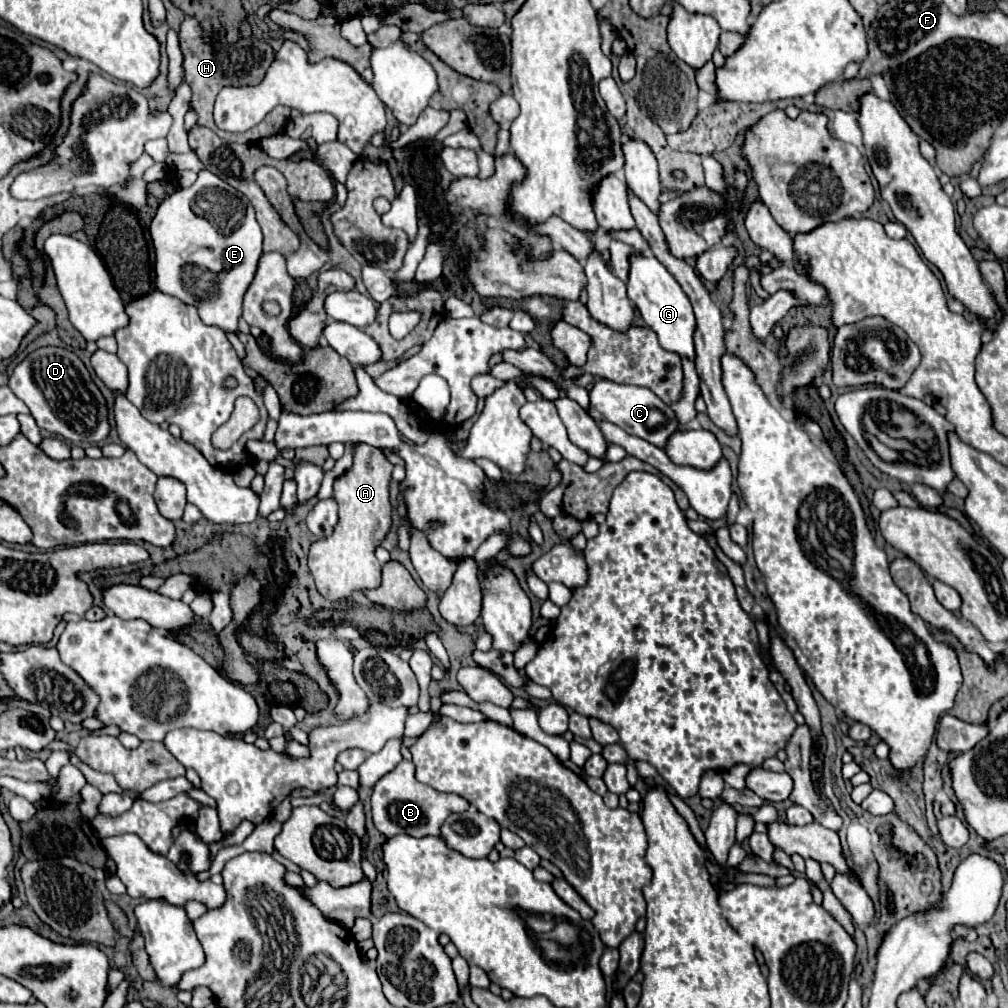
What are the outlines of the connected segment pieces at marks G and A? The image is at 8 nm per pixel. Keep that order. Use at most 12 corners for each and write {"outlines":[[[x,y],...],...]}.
{"outlines":[[[630,254],[628,298],[668,352],[694,358],[690,300],[654,256]],[[368,444],[334,480],[338,524],[312,542],[318,592],[354,602],[380,584],[392,464]]]}

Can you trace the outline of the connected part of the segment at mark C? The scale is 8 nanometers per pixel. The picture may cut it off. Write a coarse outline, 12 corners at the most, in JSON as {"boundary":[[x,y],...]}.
{"boundary":[[596,380],[588,414],[664,448],[680,428],[652,390]]}

